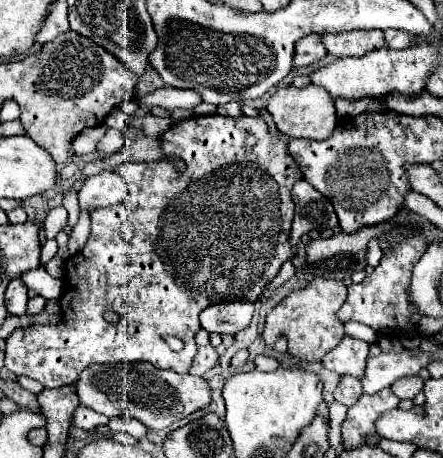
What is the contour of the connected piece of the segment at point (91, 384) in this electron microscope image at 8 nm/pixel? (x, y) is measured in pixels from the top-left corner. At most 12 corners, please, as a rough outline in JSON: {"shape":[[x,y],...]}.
{"shape":[[149,362],[89,366],[81,404],[163,430],[211,402]]}

